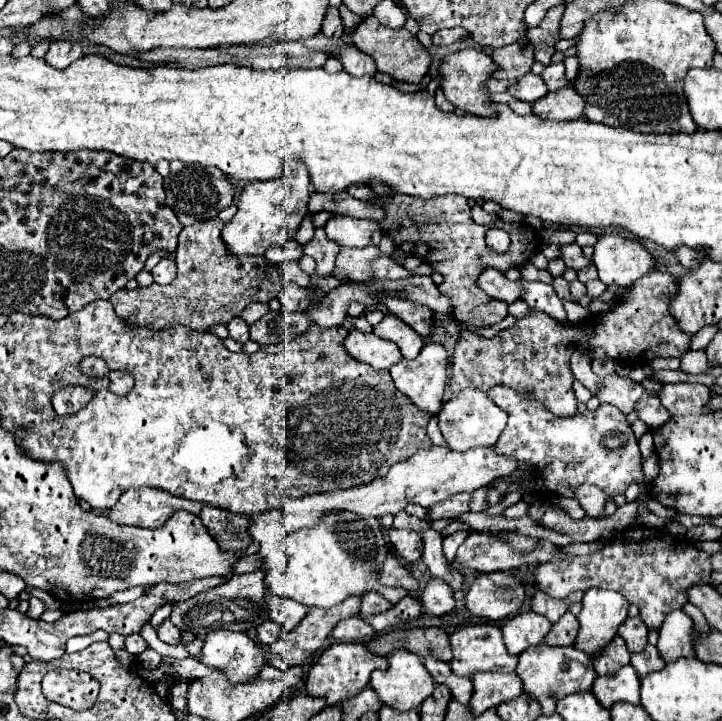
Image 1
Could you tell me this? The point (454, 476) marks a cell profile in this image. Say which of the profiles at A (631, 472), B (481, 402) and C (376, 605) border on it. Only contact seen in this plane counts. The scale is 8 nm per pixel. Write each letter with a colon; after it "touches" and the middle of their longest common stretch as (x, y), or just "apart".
A: touches (505, 456)
B: touches (469, 448)
C: apart

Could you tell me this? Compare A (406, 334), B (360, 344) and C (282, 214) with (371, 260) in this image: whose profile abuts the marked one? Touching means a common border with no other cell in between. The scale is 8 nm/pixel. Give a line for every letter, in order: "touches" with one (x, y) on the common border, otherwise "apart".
A: apart
B: apart
C: apart

